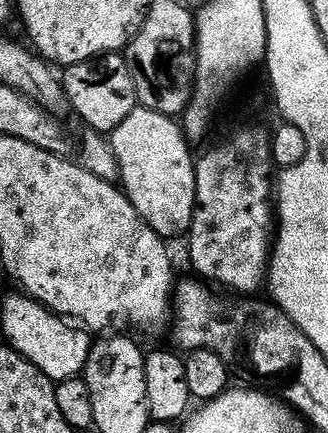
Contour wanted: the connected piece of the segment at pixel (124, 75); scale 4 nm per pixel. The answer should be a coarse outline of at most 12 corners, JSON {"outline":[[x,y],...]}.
{"outline":[[121,53],[65,67],[70,108],[109,132],[138,102]]}

